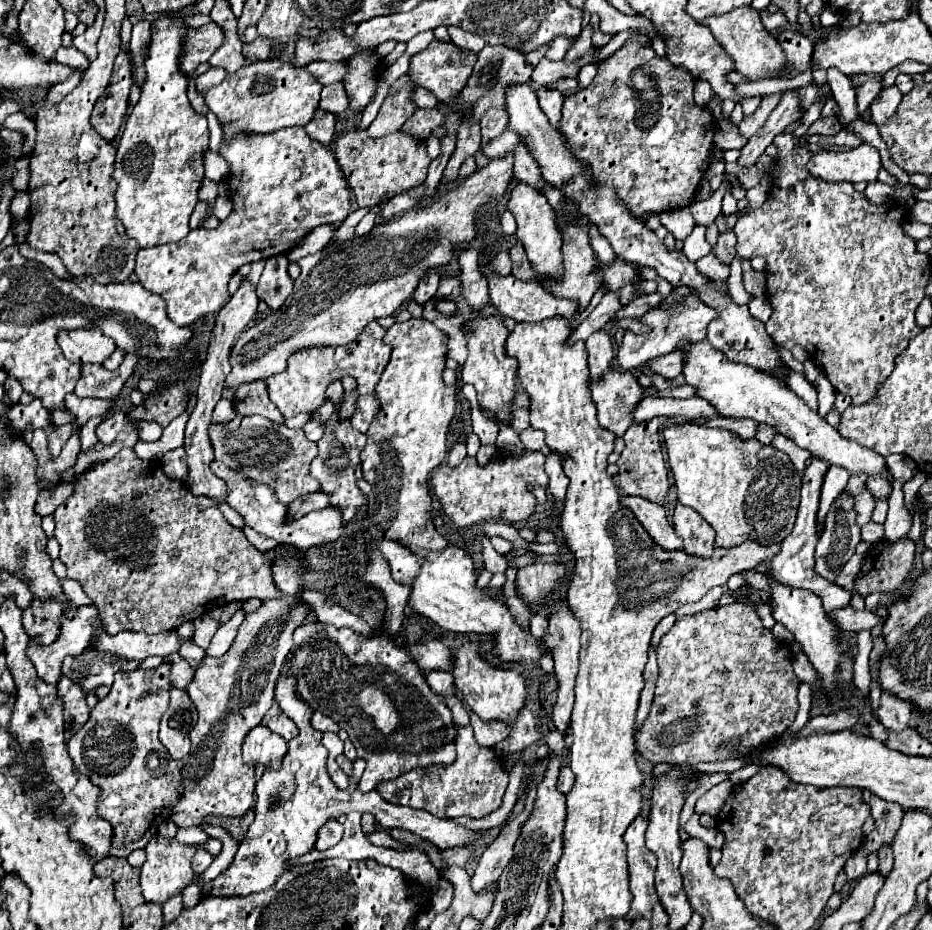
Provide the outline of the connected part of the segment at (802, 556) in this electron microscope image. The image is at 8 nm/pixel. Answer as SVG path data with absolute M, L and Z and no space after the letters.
M815 460L807 466L805 476L803 476L803 486L801 486L801 504L799 504L799 514L797 514L797 522L793 532L781 542L781 552L779 556L775 556L775 560L761 564L759 568L755 568L757 572L771 572L773 578L781 584L793 586L793 588L807 588L815 594L819 594L819 598L823 600L823 608L825 612L835 612L839 608L845 608L851 600L851 592L825 580L823 576L819 576L815 572L815 546L819 542L819 534L817 534L817 508L819 508L819 492L821 492L821 482L823 482L823 474L827 472L827 464L823 464L821 460Z

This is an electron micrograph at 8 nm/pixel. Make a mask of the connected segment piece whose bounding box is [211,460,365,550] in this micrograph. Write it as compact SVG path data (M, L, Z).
M217 460L211 462L211 472L215 476L219 476L221 480L225 480L225 484L227 484L227 504L243 518L245 526L249 526L257 534L261 534L265 538L271 538L275 542L283 542L283 544L291 544L291 546L297 546L301 550L307 550L307 548L317 546L317 544L335 542L337 538L357 536L357 534L365 532L361 528L359 512L355 514L353 520L343 522L343 512L339 508L335 508L335 506L327 506L323 510L315 510L315 512L309 512L309 514L305 514L301 518L289 520L287 506L279 504L275 500L275 492L271 492L271 488L267 488L265 484L257 484L257 482L241 476L239 472L227 468L223 462L217 462Z

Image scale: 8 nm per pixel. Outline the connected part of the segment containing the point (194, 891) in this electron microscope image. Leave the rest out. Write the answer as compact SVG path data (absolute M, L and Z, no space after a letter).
M191 884L191 886L187 886L187 888L183 890L183 908L191 908L191 906L195 906L199 900L201 900L201 888L199 888L199 886Z

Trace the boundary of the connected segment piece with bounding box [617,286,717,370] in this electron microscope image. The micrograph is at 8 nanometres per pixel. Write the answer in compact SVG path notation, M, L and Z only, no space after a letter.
M675 286L673 292L661 300L659 306L651 308L649 312L645 312L641 318L637 318L637 322L647 324L651 328L651 332L645 334L635 334L631 330L625 330L625 336L619 344L619 352L617 352L617 362L621 368L625 370L633 370L649 360L655 360L659 356L665 356L669 352L673 352L677 348L679 342L699 342L707 336L707 326L711 320L717 318L717 310L707 306L695 288L689 286Z

